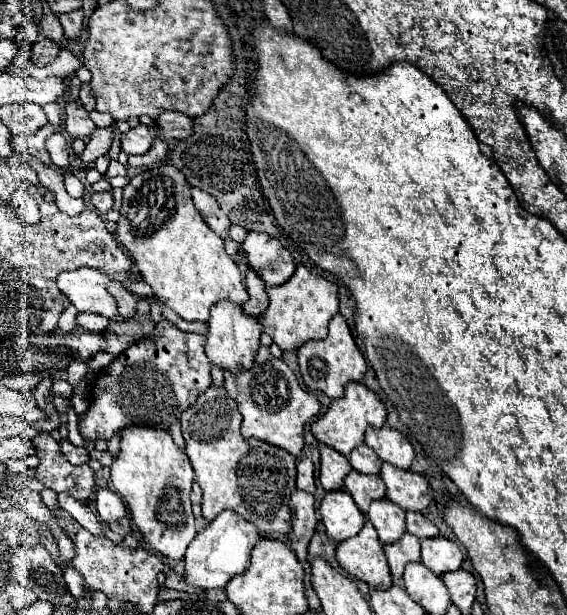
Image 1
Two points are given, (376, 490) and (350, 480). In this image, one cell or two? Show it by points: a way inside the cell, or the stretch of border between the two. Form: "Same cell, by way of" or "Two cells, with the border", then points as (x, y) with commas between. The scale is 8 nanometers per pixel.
Same cell, by way of (367, 486)

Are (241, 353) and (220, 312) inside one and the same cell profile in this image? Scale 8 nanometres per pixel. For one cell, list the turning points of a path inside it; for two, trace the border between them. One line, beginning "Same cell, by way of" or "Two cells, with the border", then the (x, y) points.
Same cell, by way of (236, 316)

